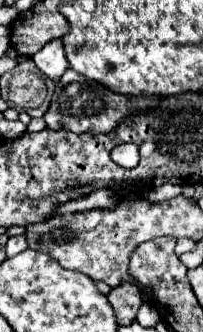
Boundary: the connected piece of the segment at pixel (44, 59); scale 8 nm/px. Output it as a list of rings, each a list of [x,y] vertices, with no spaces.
[[[50,40],[40,52],[32,56],[36,62],[36,68],[50,80],[58,80],[68,70],[68,60],[64,56],[62,40]]]

